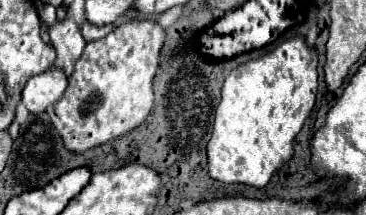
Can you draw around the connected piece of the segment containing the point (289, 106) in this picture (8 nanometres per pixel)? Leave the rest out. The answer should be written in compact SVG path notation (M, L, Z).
M296 36L286 40L276 50L250 60L238 68L234 68L222 86L222 100L214 110L212 136L208 140L208 174L210 178L224 184L248 184L254 188L264 188L272 174L286 164L294 154L294 138L304 126L316 104L316 88L318 88L318 52L306 46L304 38Z

